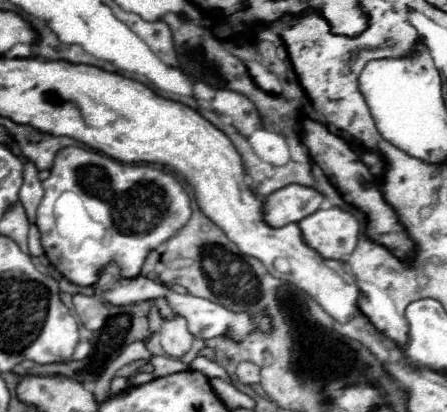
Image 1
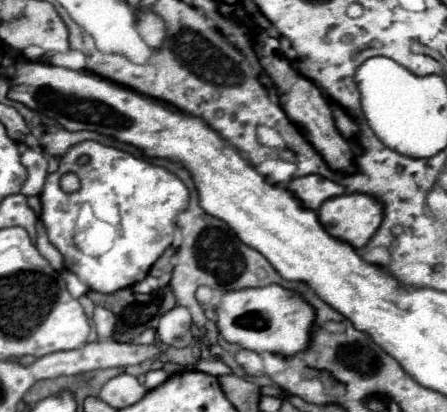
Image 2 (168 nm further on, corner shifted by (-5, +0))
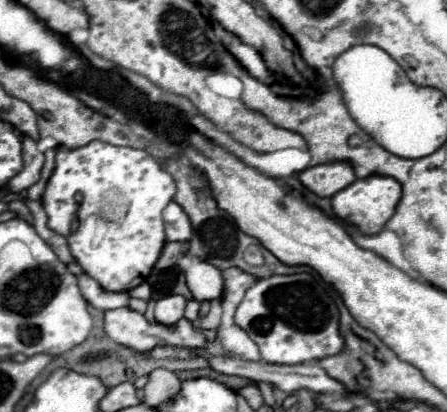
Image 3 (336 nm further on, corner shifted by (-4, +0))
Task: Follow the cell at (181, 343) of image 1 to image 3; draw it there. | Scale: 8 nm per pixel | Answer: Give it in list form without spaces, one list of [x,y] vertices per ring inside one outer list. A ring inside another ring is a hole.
[[[165,296],[157,300],[155,320],[161,320],[161,324],[177,324],[185,314],[185,304],[187,300],[183,296]]]

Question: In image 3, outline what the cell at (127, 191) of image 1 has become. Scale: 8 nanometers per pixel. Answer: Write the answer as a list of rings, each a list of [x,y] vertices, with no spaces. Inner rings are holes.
[[[95,140],[95,142],[91,142],[91,144],[83,146],[83,148],[75,148],[75,150],[59,148],[55,162],[57,162],[57,164],[55,164],[53,176],[49,178],[47,188],[45,188],[45,194],[43,194],[43,198],[41,198],[41,204],[43,204],[43,208],[45,208],[47,216],[49,216],[49,222],[47,222],[49,228],[67,238],[67,244],[69,244],[69,248],[71,248],[71,254],[73,254],[75,262],[83,268],[85,274],[89,274],[91,278],[95,278],[95,280],[101,284],[103,290],[107,290],[107,292],[129,292],[129,290],[133,290],[135,286],[143,284],[143,282],[147,280],[147,276],[151,274],[151,270],[153,270],[153,266],[155,266],[155,262],[157,262],[157,258],[161,256],[161,250],[163,250],[163,246],[165,246],[165,226],[163,226],[161,212],[163,212],[163,208],[175,198],[175,192],[177,192],[175,180],[173,180],[173,178],[157,164],[157,160],[155,160],[153,156],[149,156],[145,150],[137,150],[137,148],[129,148],[129,146],[113,146],[113,144],[107,144],[107,142],[101,142],[101,140]],[[75,220],[79,222],[77,228],[73,228],[73,222],[75,222]],[[149,260],[153,260],[153,262],[149,262]]]

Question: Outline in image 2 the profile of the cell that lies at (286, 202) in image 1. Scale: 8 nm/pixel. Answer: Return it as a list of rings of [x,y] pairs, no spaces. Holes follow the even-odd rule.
[[[318,174],[292,178],[288,182],[288,188],[290,188],[290,192],[298,192],[298,196],[302,196],[302,200],[306,200],[306,204],[310,204],[310,208],[314,208],[314,210],[318,210],[322,206],[322,202],[326,202],[328,198],[340,196],[346,192],[346,188],[342,184],[336,184]]]

